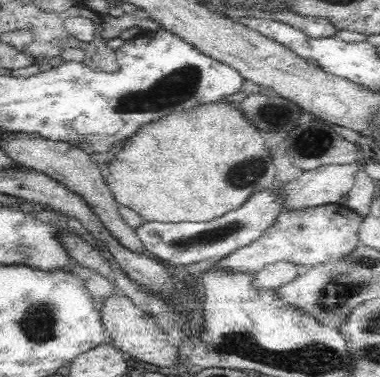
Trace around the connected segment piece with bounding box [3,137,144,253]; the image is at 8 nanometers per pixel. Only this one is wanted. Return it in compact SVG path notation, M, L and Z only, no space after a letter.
M28 137L12 138L12 141L8 141L3 146L3 149L14 160L21 162L25 168L45 174L57 184L65 186L70 192L76 193L122 244L134 252L142 253L144 249L142 241L137 233L120 219L116 211L119 204L106 184L101 167L90 159L88 152L61 142L41 141L40 138Z

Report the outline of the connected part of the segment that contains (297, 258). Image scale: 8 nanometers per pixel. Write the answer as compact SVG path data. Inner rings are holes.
M340 203L319 206L304 212L280 213L272 218L272 222L268 222L268 226L264 226L264 230L260 230L258 238L217 262L239 267L240 270L256 271L282 258L302 264L302 268L316 262L326 262L328 258L348 254L348 250L358 244L357 232L361 218Z

